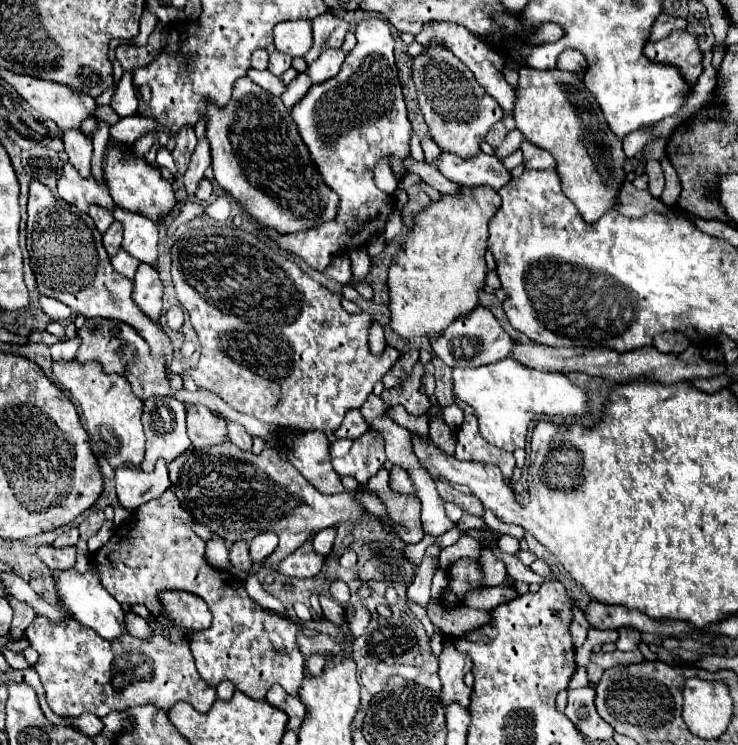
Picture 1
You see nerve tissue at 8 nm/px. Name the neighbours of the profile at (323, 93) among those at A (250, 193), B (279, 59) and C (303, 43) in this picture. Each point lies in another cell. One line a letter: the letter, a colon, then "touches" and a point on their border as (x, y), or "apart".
A: touches (319, 177)
B: apart
C: apart

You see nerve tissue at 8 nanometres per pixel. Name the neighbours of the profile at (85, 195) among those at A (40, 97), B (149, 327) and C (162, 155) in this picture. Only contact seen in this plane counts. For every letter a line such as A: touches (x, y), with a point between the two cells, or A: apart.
A: apart
B: touches (70, 203)
C: apart

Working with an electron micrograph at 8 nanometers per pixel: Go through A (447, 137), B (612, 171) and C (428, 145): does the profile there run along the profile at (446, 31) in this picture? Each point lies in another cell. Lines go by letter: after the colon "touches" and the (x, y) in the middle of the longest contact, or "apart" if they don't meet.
A: touches (471, 71)
B: touches (514, 99)
C: apart

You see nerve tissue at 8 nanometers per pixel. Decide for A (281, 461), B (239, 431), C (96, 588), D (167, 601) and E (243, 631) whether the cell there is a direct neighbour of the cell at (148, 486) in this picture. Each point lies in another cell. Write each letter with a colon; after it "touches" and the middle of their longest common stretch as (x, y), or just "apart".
A: touches (168, 475)
B: apart
C: apart
D: apart
E: touches (151, 500)

